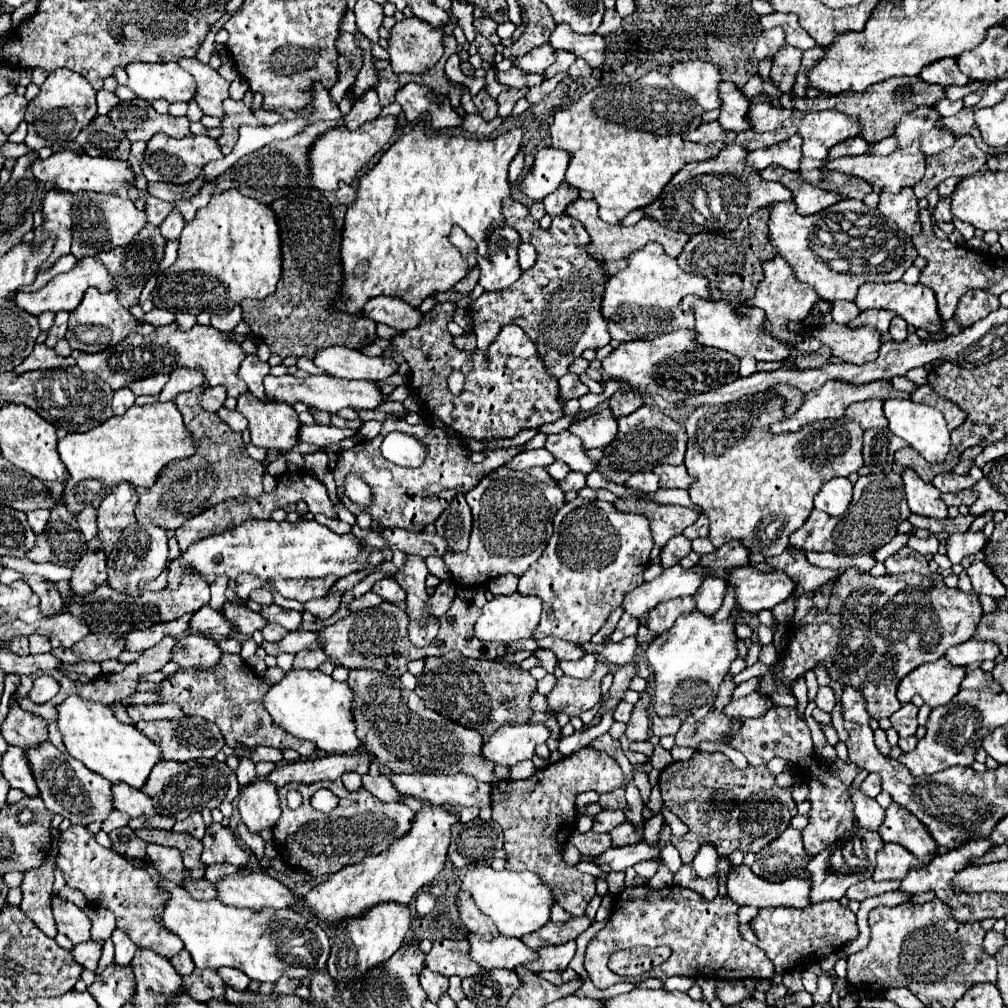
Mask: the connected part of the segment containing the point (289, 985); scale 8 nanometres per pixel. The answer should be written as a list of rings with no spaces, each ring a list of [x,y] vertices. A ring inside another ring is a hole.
[[[281,977],[277,983],[275,983],[275,989],[273,989],[273,995],[277,993],[295,993],[295,989],[303,985],[301,979],[291,979],[291,977]]]

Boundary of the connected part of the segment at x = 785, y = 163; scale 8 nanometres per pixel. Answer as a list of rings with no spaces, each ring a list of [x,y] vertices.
[[[793,135],[787,141],[781,141],[777,145],[759,149],[759,151],[751,151],[745,165],[761,171],[767,165],[781,165],[789,171],[797,171],[799,169],[799,161],[801,161],[801,137]]]

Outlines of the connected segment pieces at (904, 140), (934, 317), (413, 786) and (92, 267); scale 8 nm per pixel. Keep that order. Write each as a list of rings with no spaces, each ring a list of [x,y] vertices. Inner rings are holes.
[[[915,109],[913,113],[909,113],[909,117],[903,117],[901,119],[901,125],[897,125],[897,129],[893,133],[893,137],[897,139],[897,147],[899,149],[905,149],[913,141],[919,141],[921,143],[921,151],[925,155],[933,155],[933,153],[941,153],[943,149],[949,149],[953,145],[955,137],[949,131],[945,131],[945,129],[937,129],[935,127],[937,119],[939,119],[939,115],[937,115],[935,109]]]
[[[893,281],[893,283],[865,283],[859,287],[859,295],[855,299],[855,305],[863,311],[863,309],[887,309],[893,311],[895,315],[899,315],[901,319],[907,321],[907,325],[913,325],[915,329],[925,329],[931,333],[939,333],[941,331],[941,317],[937,313],[937,301],[935,301],[935,293],[929,291],[923,285],[907,285],[903,281]]]
[[[389,773],[387,779],[401,795],[417,797],[429,805],[461,805],[461,807],[489,807],[489,783],[481,783],[469,775],[397,775]]]
[[[85,257],[79,261],[79,265],[75,269],[71,269],[69,273],[61,273],[57,277],[53,277],[43,289],[35,291],[35,293],[17,293],[15,295],[15,303],[17,307],[21,307],[23,311],[39,317],[41,313],[59,313],[59,311],[73,311],[81,299],[83,299],[83,293],[89,289],[89,287],[97,287],[99,291],[113,291],[115,285],[113,285],[113,277],[107,273],[107,269],[103,267],[103,263],[95,257]]]

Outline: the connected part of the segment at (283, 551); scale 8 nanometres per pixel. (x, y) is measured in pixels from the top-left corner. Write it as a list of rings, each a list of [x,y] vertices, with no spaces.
[[[303,519],[301,523],[277,523],[277,521],[245,521],[225,533],[205,537],[191,545],[177,559],[169,561],[167,567],[167,589],[175,591],[183,577],[195,575],[205,579],[209,585],[217,577],[227,577],[235,581],[239,575],[253,575],[263,579],[285,577],[325,577],[337,575],[345,577],[349,573],[365,569],[367,563],[379,563],[381,553],[359,553],[359,543],[351,535],[335,535],[331,529],[317,521]]]

